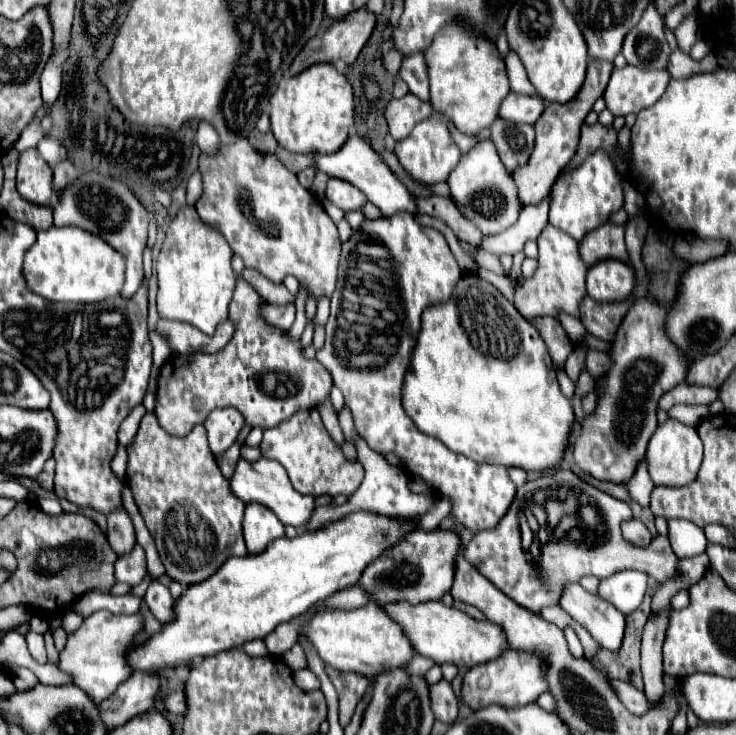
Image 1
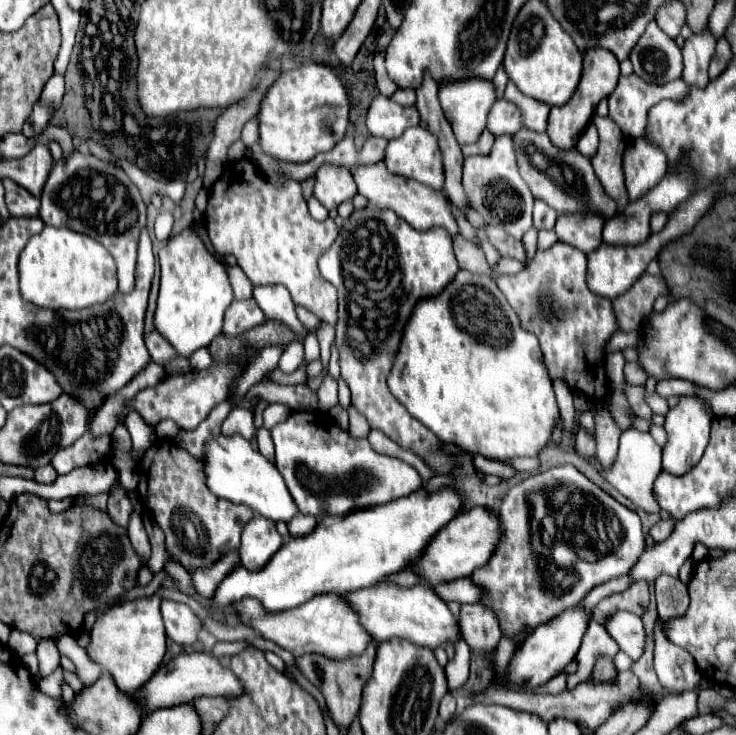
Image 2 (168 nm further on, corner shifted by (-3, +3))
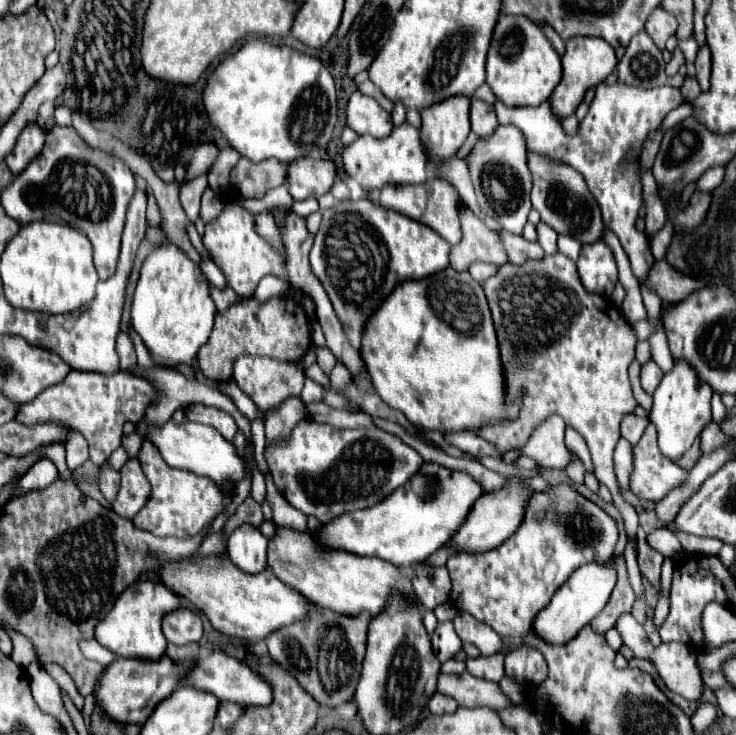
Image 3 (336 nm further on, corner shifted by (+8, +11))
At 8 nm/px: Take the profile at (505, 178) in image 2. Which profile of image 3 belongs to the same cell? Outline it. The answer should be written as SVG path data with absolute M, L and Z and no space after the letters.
M497 126L491 136L477 140L475 148L465 160L481 212L501 222L503 230L521 234L531 208L531 178L527 170L527 148L521 132L515 126Z

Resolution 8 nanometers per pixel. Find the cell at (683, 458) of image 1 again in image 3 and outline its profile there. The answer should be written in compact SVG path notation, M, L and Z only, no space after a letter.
M675 362L673 370L663 376L659 388L653 392L653 408L649 420L657 426L659 450L669 460L679 460L683 452L691 448L701 430L711 422L711 396L713 390L709 384L703 384L693 368L685 362Z

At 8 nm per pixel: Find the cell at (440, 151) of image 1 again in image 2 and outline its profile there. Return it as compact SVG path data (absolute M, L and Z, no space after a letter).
M414 126L404 136L390 140L384 154L388 172L442 190L444 168L440 164L438 140L424 126Z

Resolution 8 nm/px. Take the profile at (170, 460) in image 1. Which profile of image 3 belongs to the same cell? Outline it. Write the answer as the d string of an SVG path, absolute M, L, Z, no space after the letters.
M145 440L139 450L139 462L151 484L151 496L145 508L133 518L133 524L155 536L175 536L181 540L193 538L233 502L231 494L223 494L211 480L193 476L185 470L169 468L169 464L161 460L161 454L157 452L157 448L153 448L153 444L149 444L149 440Z

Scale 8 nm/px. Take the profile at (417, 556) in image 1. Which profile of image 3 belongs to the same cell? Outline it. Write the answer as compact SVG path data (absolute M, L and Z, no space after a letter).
M507 484L501 490L495 492L485 492L475 500L471 506L469 514L465 516L465 522L461 528L453 534L453 538L447 542L447 546L455 552L485 552L487 548L497 548L497 544L503 544L521 524L523 514L525 514L525 504L529 498L531 490L519 486L519 484Z

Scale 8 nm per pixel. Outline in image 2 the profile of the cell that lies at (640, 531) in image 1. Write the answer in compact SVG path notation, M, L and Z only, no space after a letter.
M670 518L670 520L660 520L656 526L652 526L652 530L650 530L648 534L650 534L656 542L662 542L662 540L666 540L666 538L672 534L674 524L676 524L674 518Z

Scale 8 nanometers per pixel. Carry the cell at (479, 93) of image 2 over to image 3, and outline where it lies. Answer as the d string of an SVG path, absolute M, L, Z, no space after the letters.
M451 96L441 104L421 110L421 140L435 158L455 156L465 142L471 130L469 104L469 96Z

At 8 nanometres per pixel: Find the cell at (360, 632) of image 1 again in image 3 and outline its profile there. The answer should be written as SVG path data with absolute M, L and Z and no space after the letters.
M207 556L189 564L165 564L161 566L159 576L165 586L195 604L209 618L213 628L231 638L265 640L277 628L309 620L311 612L317 610L317 606L307 600L307 596L301 596L287 584L281 584L281 580L277 580L277 576L273 576L269 568L259 574L245 574L229 560L217 560L213 556Z

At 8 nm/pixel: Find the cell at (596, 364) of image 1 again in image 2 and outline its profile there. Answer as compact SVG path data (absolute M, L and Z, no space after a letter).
M628 362L626 368L624 368L624 376L626 376L628 384L632 384L632 386L644 386L644 384L646 384L646 378L648 378L642 366L630 364L630 362Z

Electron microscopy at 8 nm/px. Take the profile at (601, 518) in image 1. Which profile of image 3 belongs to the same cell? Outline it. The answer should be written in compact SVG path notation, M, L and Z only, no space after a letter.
M551 484L545 492L533 492L529 498L529 506L525 508L525 520L517 528L509 540L505 540L501 546L485 552L485 554L457 554L447 560L447 570L451 574L453 590L451 590L451 602L463 610L475 616L477 620L491 626L503 640L505 650L483 658L477 656L473 660L467 660L467 672L471 672L477 678L485 678L491 682L499 682L503 676L503 660L511 650L517 650L525 644L525 636L531 632L531 622L537 616L539 610L543 610L553 594L561 588L561 584L583 564L595 562L595 564L607 564L611 562L615 554L615 544L619 540L617 522L601 510L595 502L587 500L583 494L579 494L571 484Z

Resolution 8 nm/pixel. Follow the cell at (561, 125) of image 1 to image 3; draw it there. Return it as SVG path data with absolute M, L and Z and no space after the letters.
M575 36L567 40L567 50L563 54L563 78L561 82L555 86L553 94L549 96L549 104L553 106L553 116L557 116L557 120L563 120L567 116L571 116L577 106L583 102L583 96L589 88L597 86L599 82L603 82L613 68L617 66L617 58L613 48L601 40L601 38L593 38L593 36Z

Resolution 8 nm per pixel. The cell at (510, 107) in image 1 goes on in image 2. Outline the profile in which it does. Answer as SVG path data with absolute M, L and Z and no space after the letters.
M504 98L496 100L494 106L490 108L486 128L494 136L514 134L516 130L520 130L520 112L516 112L516 108L512 108L512 104L508 104Z

